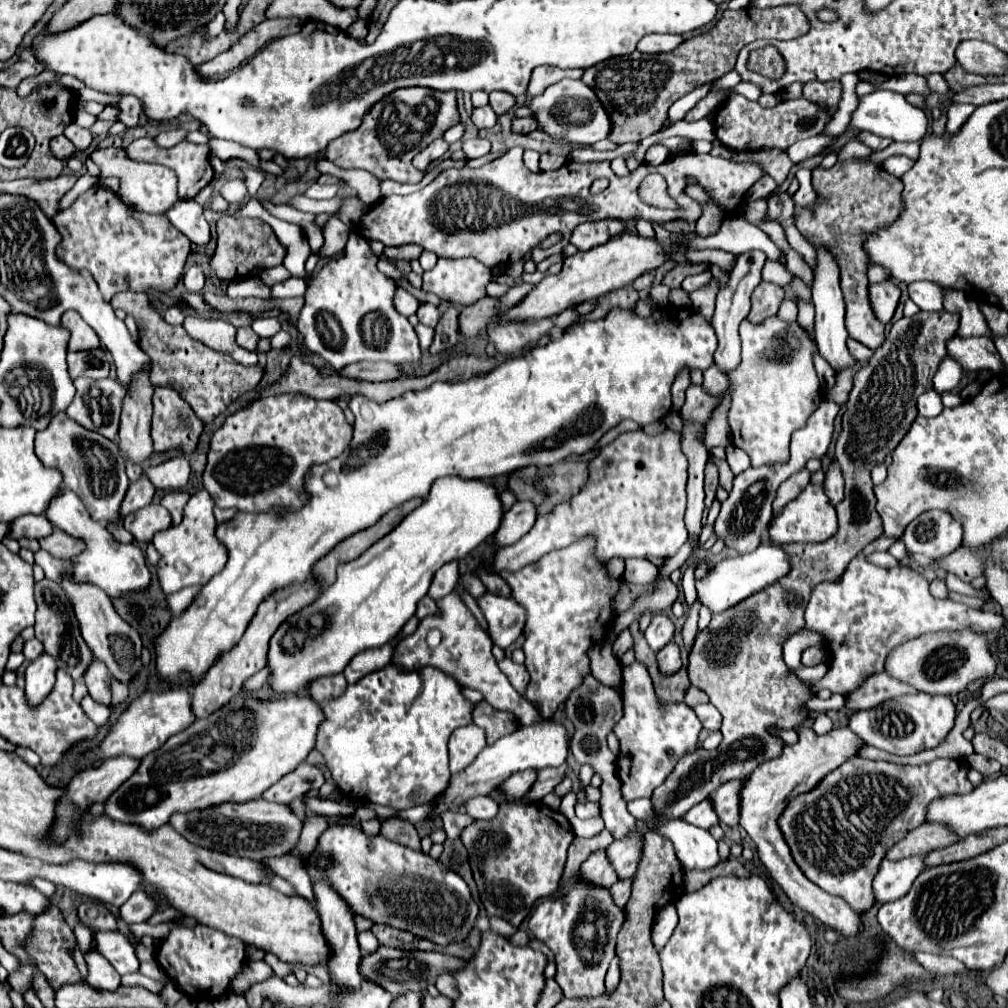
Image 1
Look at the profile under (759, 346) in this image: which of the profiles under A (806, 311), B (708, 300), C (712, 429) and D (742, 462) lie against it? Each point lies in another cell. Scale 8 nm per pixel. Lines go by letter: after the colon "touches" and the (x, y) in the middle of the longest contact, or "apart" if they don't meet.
A: touches (805, 331)
B: apart
C: touches (727, 417)
D: touches (744, 452)

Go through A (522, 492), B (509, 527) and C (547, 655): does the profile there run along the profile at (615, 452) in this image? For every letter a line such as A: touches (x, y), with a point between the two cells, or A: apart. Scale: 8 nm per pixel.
A: touches (573, 496)
B: touches (523, 536)
C: touches (556, 549)

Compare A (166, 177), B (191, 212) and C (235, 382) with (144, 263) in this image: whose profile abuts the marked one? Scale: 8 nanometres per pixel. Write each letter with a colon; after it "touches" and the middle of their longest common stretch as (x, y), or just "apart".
A: touches (133, 208)
B: touches (178, 229)
C: touches (127, 290)

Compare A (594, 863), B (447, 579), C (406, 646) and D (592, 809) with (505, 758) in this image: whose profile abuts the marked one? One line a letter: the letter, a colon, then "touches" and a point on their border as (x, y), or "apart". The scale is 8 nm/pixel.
A: apart
B: apart
C: touches (532, 723)
D: apart

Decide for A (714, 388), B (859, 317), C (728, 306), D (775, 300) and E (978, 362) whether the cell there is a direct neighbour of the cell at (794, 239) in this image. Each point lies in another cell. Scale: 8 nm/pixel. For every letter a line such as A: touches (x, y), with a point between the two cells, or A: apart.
A: apart
B: touches (802, 234)
C: apart
D: apart
E: apart

